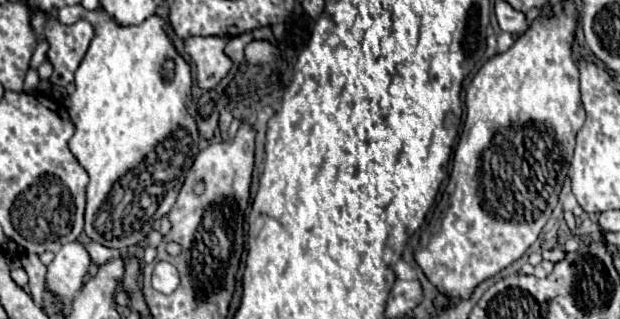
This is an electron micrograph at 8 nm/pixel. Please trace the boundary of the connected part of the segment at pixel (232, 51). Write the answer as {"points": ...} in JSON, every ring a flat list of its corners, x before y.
{"points":[[245,33,245,35,241,35,241,37,237,37,237,39,231,39,231,41,227,43,225,55,233,61,233,65,235,65,235,63,239,65,239,63,243,61,243,49,245,49,245,45,247,45,249,41,253,41,253,33]]}

